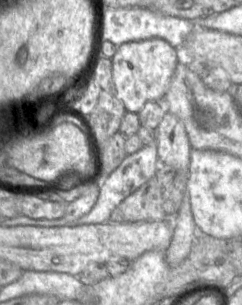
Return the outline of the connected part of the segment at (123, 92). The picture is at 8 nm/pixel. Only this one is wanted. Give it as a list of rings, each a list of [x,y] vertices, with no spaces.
[[[161,38],[131,41],[118,46],[111,59],[112,74],[117,95],[126,111],[139,113],[148,102],[162,102],[181,57],[179,49]]]

